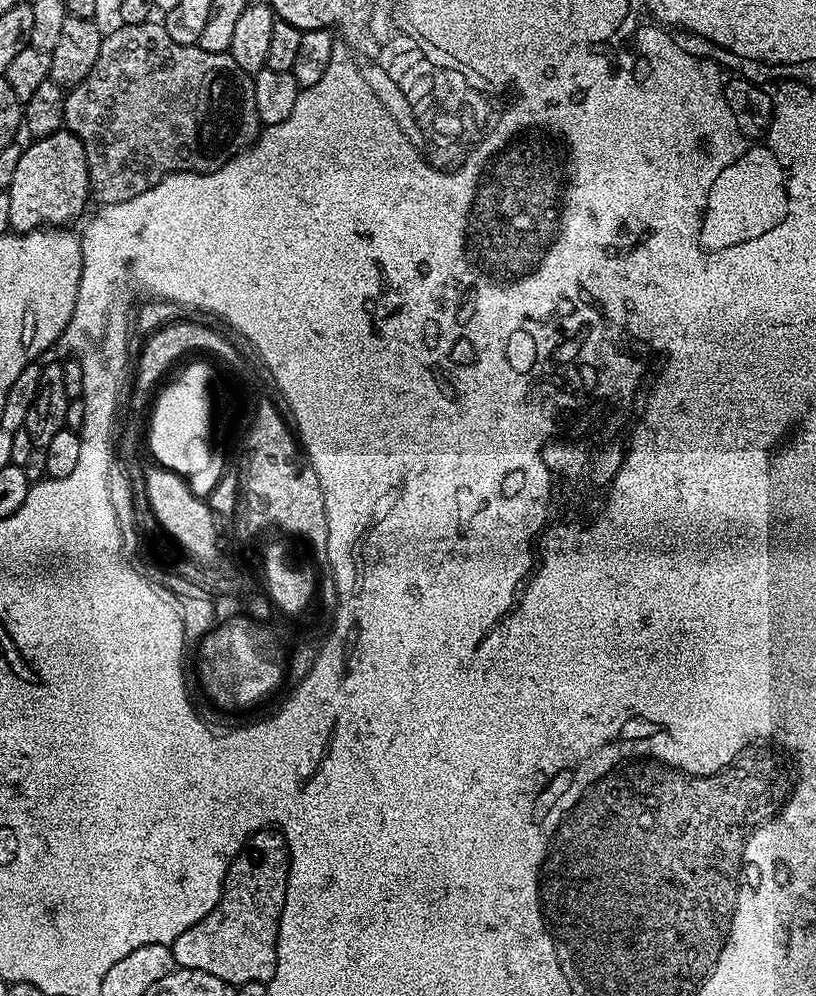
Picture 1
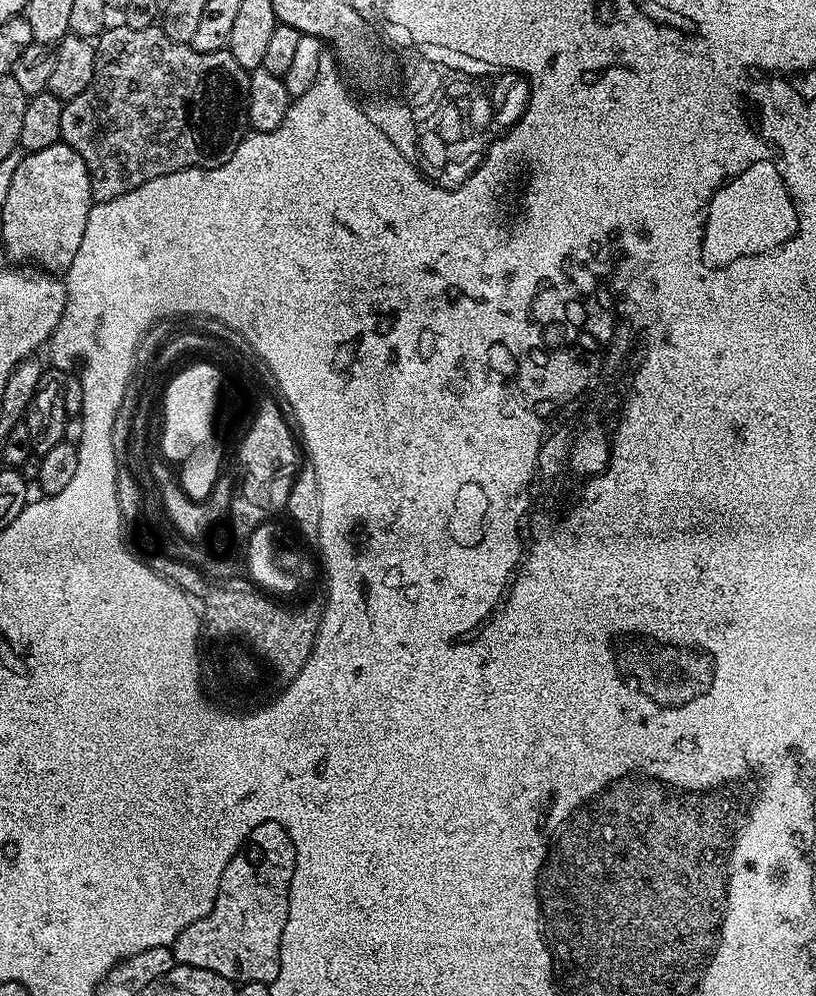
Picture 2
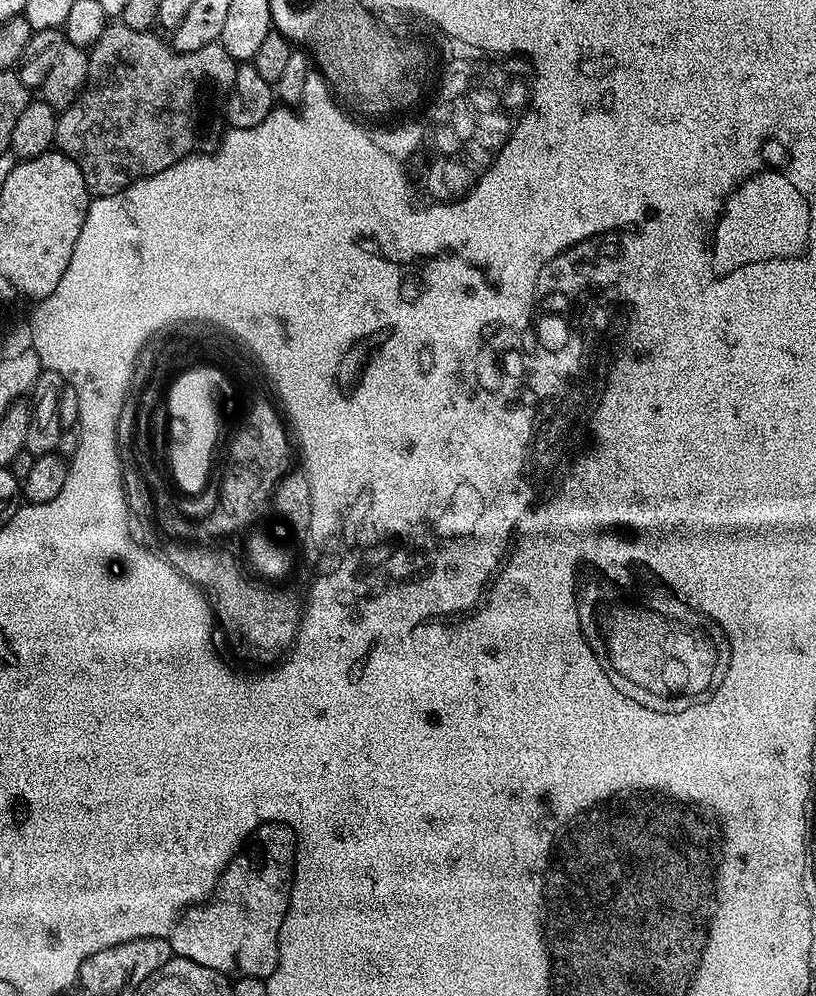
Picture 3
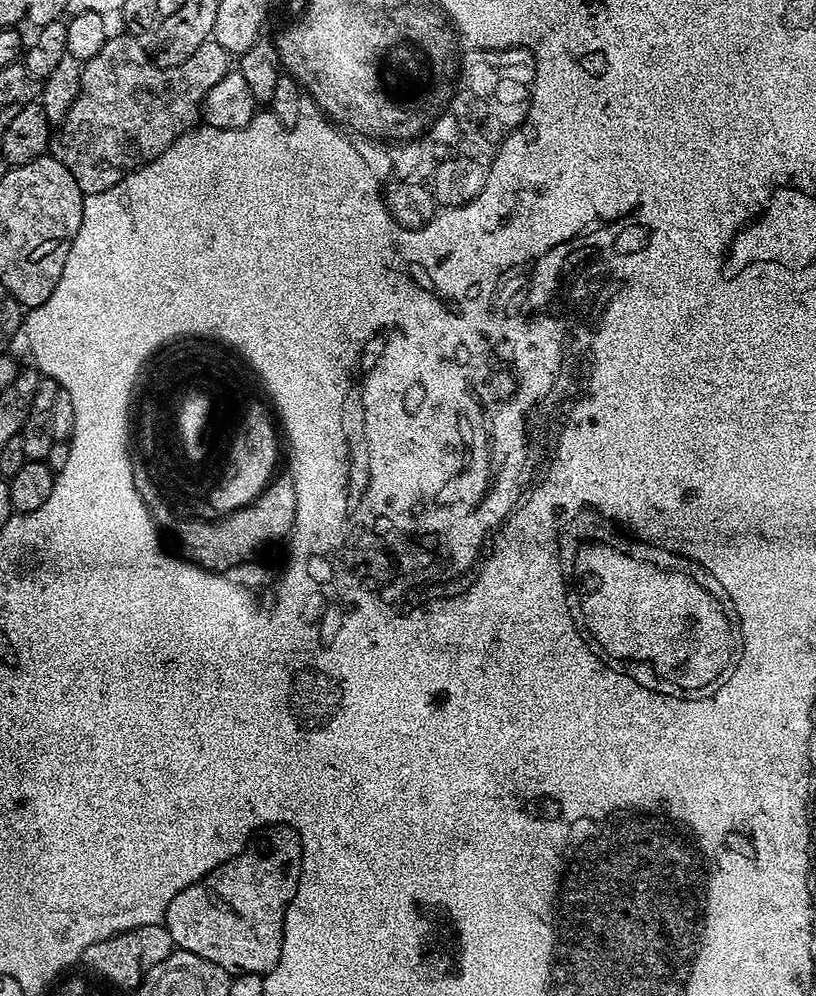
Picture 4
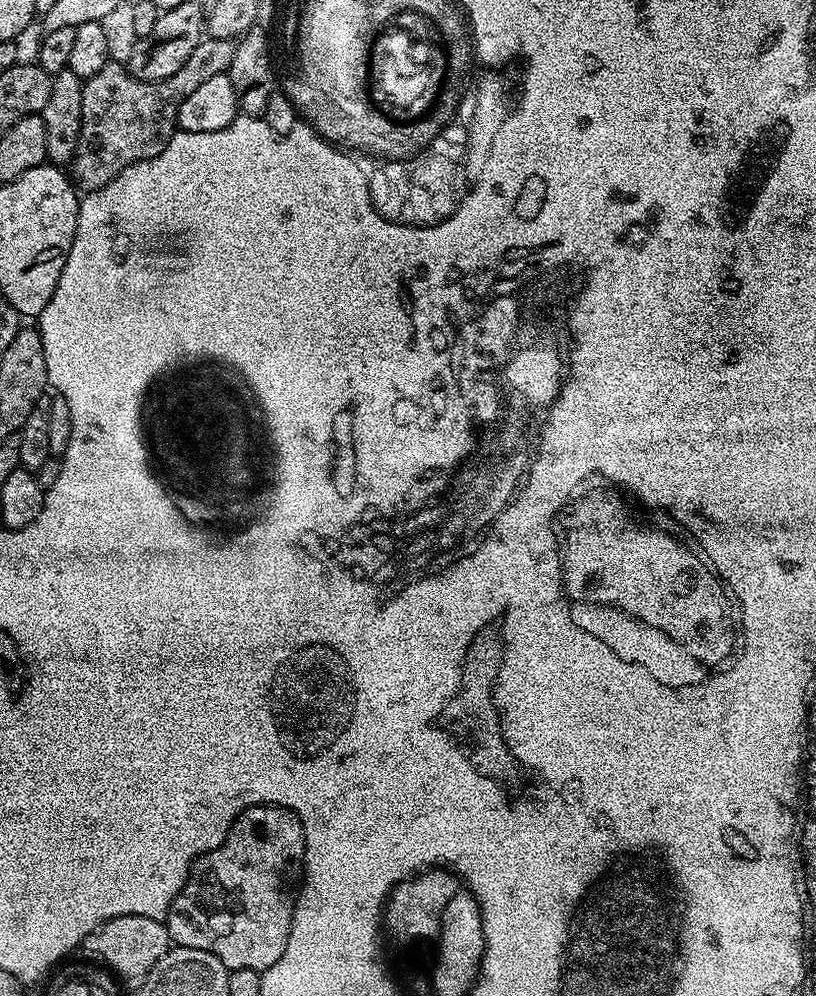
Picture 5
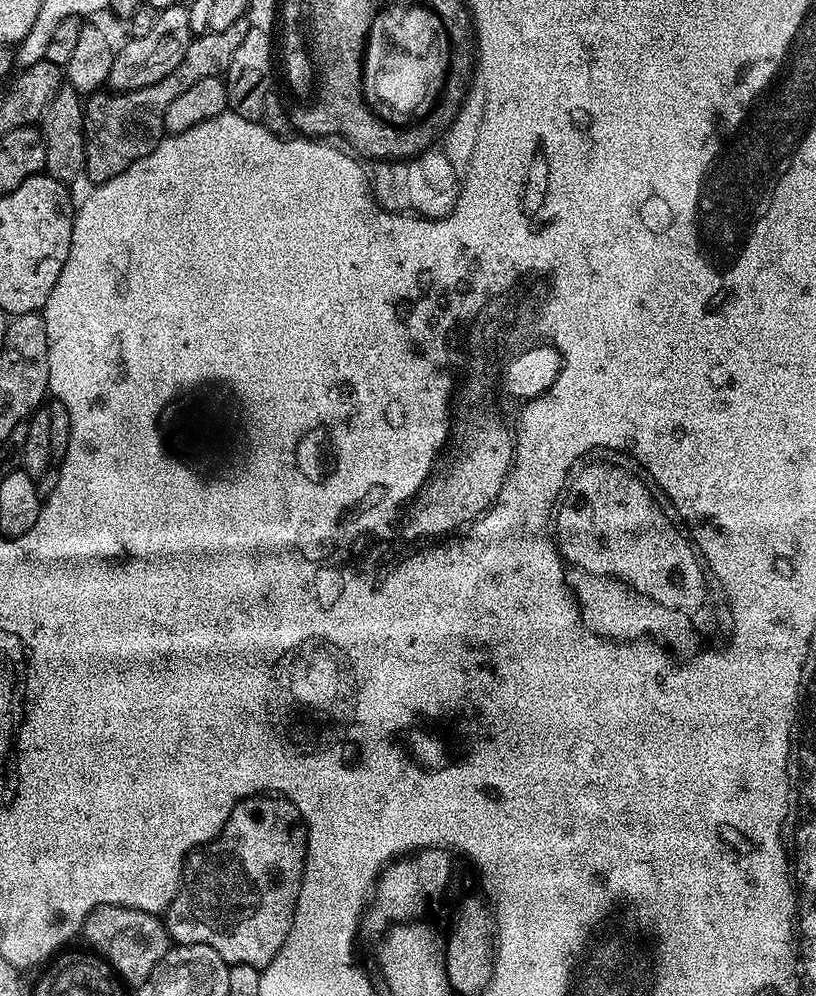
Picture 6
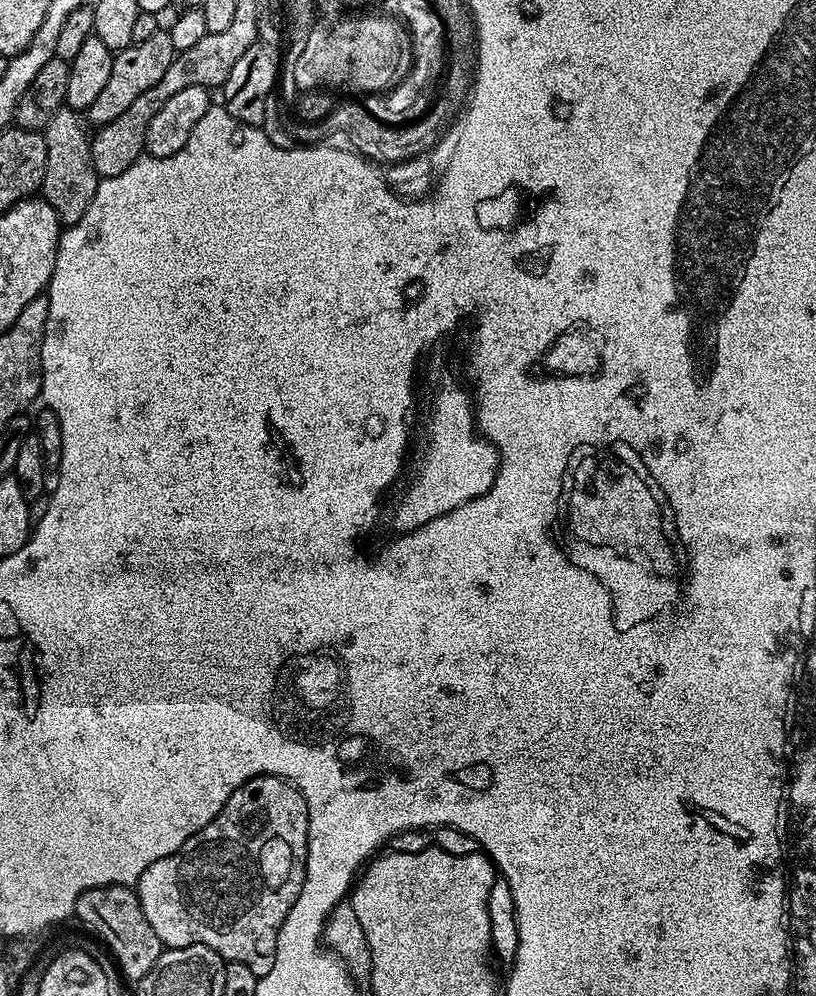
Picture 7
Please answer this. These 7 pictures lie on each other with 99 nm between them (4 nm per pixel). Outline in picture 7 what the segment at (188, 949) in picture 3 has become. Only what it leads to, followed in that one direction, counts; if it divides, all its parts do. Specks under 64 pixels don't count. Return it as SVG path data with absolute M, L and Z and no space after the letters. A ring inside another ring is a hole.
M255 776L253 780L247 780L241 788L234 790L234 794L230 794L226 806L205 828L189 835L177 855L158 858L158 862L146 866L146 870L140 875L140 880L134 886L134 891L140 899L142 914L146 914L146 922L150 922L150 926L154 926L154 934L158 934L161 945L165 949L194 946L195 944L210 946L210 950L214 950L225 962L246 966L259 978L270 974L270 966L274 966L274 954L278 946L278 930L282 926L286 914L290 914L298 894L302 894L307 853L308 807L300 791L295 784L289 784L281 776Z

